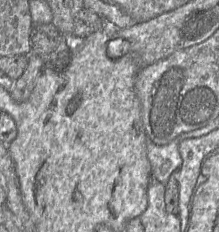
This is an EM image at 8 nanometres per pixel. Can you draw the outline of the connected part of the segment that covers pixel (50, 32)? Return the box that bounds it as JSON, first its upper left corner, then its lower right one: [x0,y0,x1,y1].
[31,22,71,71]

